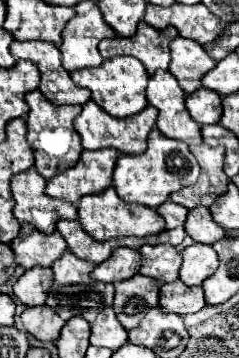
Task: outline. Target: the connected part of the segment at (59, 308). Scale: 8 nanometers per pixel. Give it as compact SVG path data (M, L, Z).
M66 250L66 252L62 254L62 258L54 262L52 270L54 270L54 284L52 284L52 290L48 292L46 304L52 306L62 320L70 320L70 318L74 318L74 316L82 316L82 318L86 318L88 322L94 322L96 316L98 316L98 312L102 312L102 308L112 306L114 286L90 278L90 272L94 270L94 264L92 264L92 262L80 260L78 256L70 254L70 252Z

